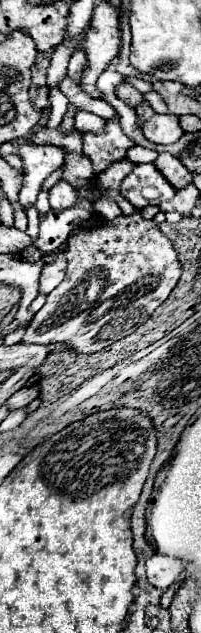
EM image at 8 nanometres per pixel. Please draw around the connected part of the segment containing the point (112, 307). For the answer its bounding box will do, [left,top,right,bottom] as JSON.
[23,210,183,354]

